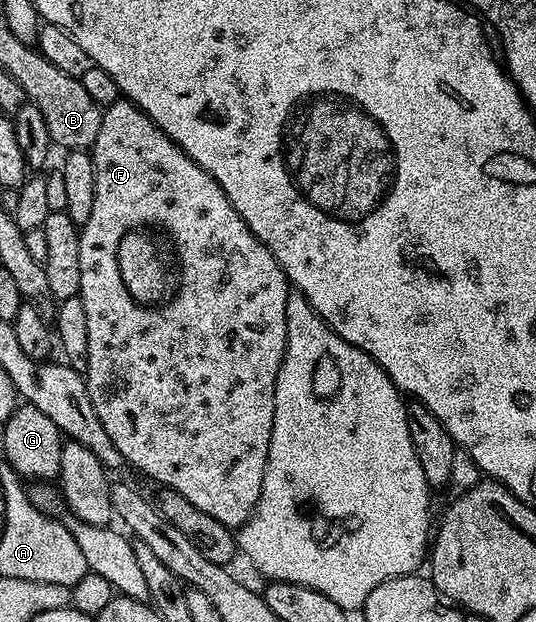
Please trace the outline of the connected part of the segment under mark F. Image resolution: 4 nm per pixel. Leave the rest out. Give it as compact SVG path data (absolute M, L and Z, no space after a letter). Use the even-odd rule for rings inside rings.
M119 99L105 106L102 109L100 135L96 135L92 146L92 156L94 166L96 167L96 200L92 203L92 215L88 215L88 223L80 226L78 234L80 239L80 291L78 292L78 297L84 303L84 315L88 315L88 363L84 370L84 376L86 386L88 387L88 395L92 399L92 407L96 407L96 415L100 419L104 431L108 431L108 439L112 439L112 443L120 451L123 462L127 466L131 465L132 468L139 469L144 476L151 477L154 481L159 481L159 486L180 491L180 495L184 495L184 499L188 499L188 503L196 503L196 507L200 507L200 511L204 511L208 515L212 515L212 519L220 519L220 523L231 527L240 527L254 513L256 503L260 499L260 487L264 483L264 471L266 470L268 447L272 439L272 423L274 422L276 375L280 371L280 363L286 354L286 304L288 303L288 295L292 291L292 286L286 280L286 273L280 267L280 263L276 263L272 251L268 251L268 247L264 247L264 243L260 239L256 239L256 235L250 230L248 223L244 223L244 219L240 219L236 207L232 207L232 203L228 199L226 192L220 187L220 183L216 183L216 179L212 175L208 175L208 171L204 171L204 167L200 167L195 163L179 145L175 145L171 137L164 135L164 131L160 127L156 127L156 123L152 123L152 119L143 109L139 109L138 106L125 99ZM145 225L155 225L156 228L163 229L170 236L170 241L174 244L175 251L178 252L178 265L182 268L182 286L179 287L178 294L174 298L171 296L169 300L159 304L157 307L151 307L149 304L134 301L132 295L125 289L125 285L121 281L120 267L117 263L117 249L120 247L121 240L124 239L126 233L134 230L145 230L148 227Z

